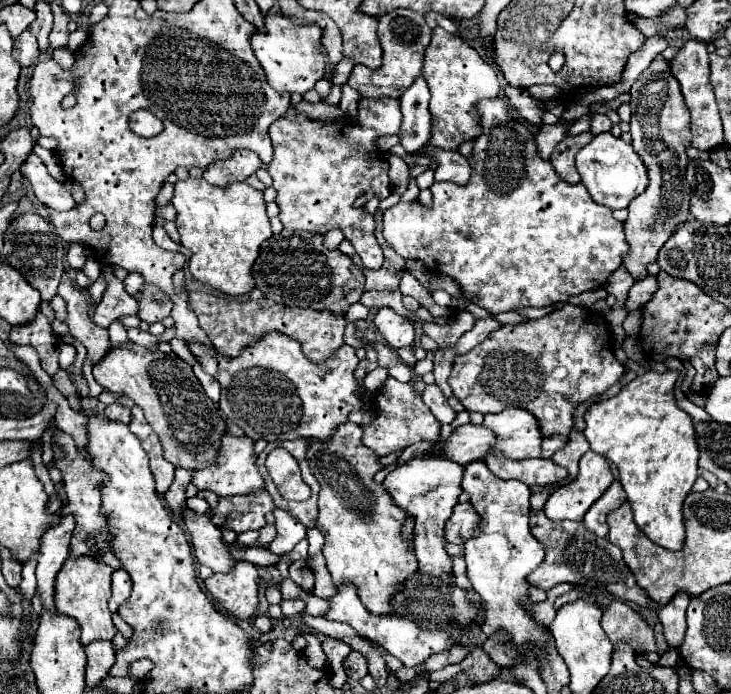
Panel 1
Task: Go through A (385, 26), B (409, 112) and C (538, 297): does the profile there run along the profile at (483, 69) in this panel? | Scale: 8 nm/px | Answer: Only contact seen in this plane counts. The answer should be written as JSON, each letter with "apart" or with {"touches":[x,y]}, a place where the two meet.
{"A":{"touches":[424,52]},"B":{"touches":[429,109]},"C":{"touches":[478,114]}}

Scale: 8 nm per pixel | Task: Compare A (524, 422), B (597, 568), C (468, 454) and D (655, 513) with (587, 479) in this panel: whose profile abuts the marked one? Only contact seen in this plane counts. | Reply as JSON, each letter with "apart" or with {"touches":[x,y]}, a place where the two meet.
{"A":"apart","B":{"touches":[560,520]},"C":"apart","D":{"touches":[601,454]}}

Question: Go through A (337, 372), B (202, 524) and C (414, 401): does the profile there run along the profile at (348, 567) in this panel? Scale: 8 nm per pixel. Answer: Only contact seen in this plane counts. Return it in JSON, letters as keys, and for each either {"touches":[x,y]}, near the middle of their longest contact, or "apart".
{"A":{"touches":[331,435]},"B":"apart","C":{"touches":[366,446]}}

